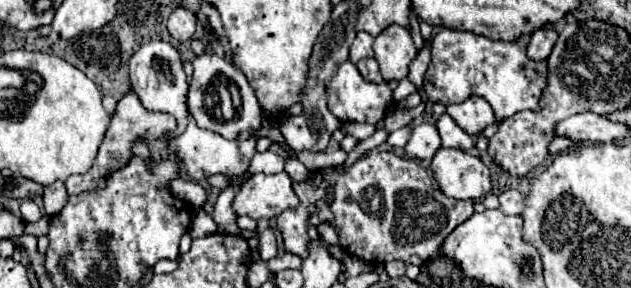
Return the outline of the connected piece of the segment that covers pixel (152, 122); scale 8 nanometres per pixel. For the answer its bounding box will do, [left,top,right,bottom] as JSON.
[66,92,176,194]

